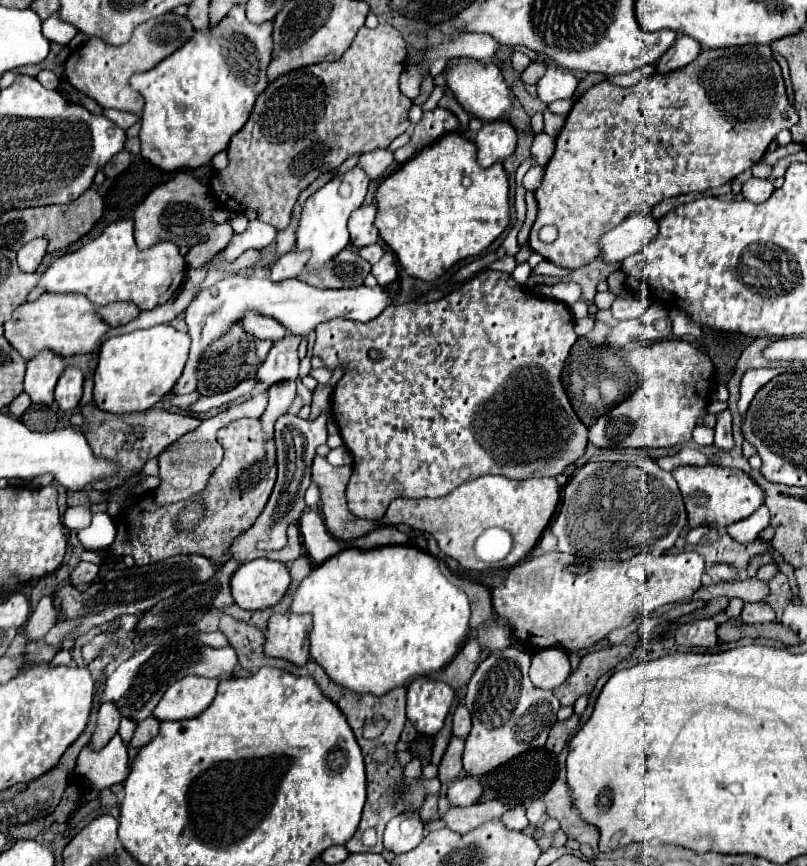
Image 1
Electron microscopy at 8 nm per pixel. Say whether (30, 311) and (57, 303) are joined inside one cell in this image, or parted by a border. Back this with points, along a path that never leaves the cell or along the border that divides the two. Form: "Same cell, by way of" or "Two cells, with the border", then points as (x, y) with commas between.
Same cell, by way of (43, 304)

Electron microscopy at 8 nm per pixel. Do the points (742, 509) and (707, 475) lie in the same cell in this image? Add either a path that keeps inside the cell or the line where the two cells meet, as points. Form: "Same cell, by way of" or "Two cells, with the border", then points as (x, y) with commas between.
Same cell, by way of (724, 502)

